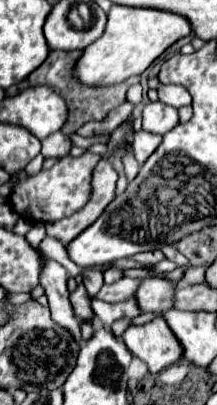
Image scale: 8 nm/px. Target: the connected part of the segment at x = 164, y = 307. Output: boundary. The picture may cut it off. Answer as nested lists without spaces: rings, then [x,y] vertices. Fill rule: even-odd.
[[[147,278],[139,286],[135,300],[143,314],[163,314],[173,306],[173,292],[173,282],[163,278]]]

